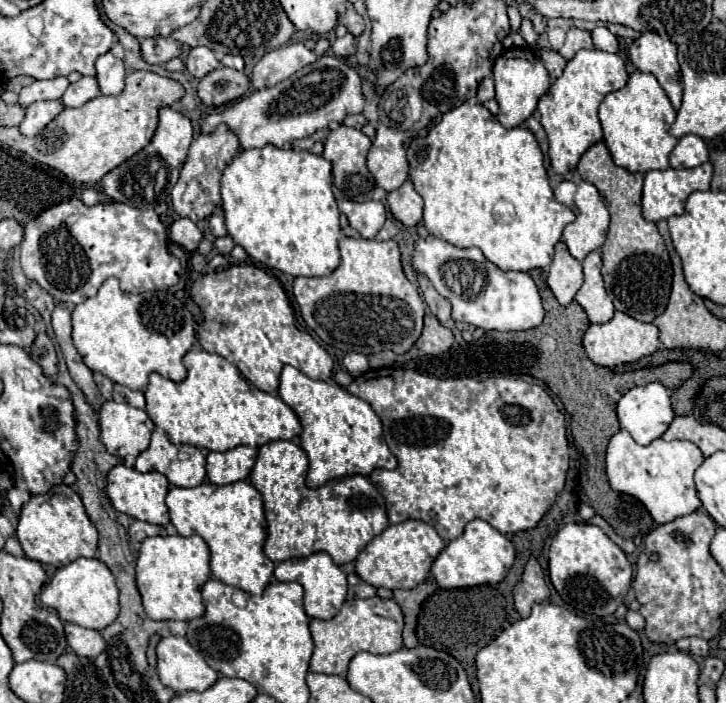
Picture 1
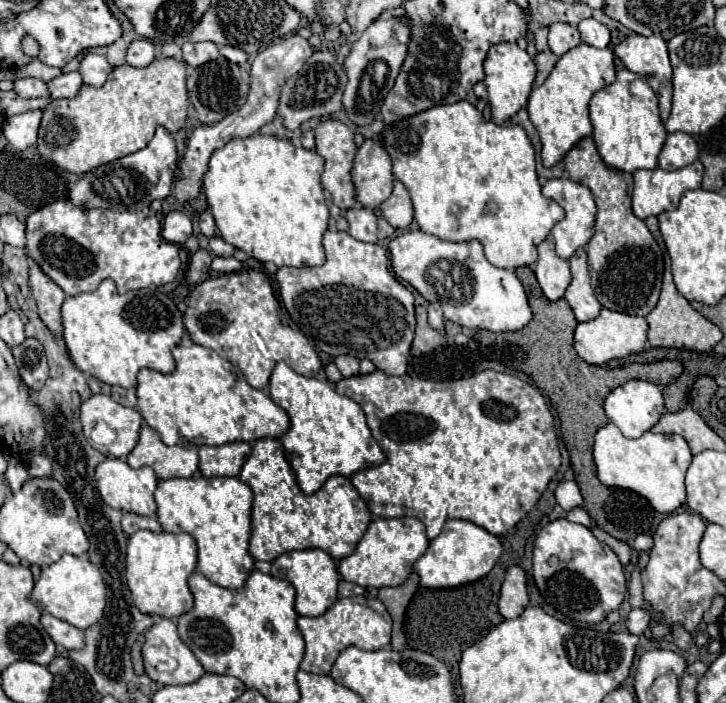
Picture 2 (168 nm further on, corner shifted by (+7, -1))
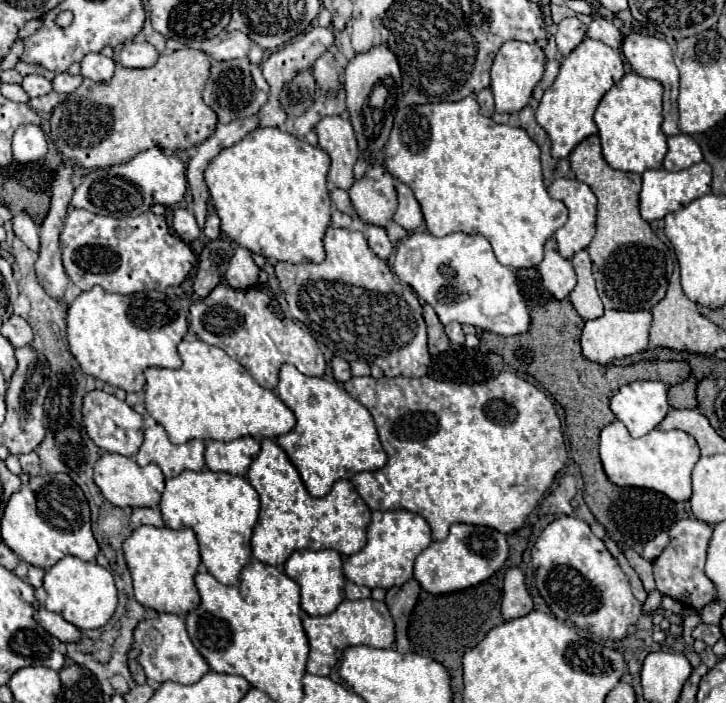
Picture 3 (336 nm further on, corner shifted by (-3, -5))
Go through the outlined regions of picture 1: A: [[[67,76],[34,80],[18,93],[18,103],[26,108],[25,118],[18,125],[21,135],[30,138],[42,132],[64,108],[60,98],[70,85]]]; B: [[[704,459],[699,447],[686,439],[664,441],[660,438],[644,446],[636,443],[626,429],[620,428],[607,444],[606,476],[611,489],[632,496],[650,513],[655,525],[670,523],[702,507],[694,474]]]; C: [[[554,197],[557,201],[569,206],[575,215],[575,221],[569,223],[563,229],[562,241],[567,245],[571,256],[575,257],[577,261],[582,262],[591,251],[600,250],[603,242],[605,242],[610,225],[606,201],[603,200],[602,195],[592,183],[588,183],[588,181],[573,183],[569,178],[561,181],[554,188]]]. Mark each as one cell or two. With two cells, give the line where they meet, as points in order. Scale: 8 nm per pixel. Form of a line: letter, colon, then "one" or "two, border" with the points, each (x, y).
A: two, border (59, 100), (36, 100), (25, 107)
B: one
C: one

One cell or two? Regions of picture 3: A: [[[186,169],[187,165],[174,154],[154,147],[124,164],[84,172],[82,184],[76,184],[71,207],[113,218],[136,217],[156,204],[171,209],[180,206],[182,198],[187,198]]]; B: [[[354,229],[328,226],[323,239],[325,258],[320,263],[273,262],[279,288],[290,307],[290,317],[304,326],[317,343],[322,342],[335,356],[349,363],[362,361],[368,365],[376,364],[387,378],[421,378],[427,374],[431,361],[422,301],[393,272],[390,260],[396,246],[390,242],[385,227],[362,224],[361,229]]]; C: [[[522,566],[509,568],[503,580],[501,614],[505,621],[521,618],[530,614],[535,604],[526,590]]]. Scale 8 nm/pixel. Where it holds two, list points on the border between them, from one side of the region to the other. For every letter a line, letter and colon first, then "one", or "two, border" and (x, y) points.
A: one
B: two, border (361, 228), (367, 245), (379, 257), (389, 262)
C: one

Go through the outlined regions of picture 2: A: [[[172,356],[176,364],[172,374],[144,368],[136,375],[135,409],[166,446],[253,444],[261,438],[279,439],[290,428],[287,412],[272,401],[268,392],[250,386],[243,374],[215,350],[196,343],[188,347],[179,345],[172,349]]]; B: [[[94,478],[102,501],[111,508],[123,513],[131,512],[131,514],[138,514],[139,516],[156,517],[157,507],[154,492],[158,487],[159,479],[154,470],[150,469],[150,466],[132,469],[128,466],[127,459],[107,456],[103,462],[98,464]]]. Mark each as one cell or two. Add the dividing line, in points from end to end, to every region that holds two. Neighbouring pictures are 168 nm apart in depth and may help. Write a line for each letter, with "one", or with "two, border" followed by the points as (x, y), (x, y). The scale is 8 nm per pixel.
A: one
B: one

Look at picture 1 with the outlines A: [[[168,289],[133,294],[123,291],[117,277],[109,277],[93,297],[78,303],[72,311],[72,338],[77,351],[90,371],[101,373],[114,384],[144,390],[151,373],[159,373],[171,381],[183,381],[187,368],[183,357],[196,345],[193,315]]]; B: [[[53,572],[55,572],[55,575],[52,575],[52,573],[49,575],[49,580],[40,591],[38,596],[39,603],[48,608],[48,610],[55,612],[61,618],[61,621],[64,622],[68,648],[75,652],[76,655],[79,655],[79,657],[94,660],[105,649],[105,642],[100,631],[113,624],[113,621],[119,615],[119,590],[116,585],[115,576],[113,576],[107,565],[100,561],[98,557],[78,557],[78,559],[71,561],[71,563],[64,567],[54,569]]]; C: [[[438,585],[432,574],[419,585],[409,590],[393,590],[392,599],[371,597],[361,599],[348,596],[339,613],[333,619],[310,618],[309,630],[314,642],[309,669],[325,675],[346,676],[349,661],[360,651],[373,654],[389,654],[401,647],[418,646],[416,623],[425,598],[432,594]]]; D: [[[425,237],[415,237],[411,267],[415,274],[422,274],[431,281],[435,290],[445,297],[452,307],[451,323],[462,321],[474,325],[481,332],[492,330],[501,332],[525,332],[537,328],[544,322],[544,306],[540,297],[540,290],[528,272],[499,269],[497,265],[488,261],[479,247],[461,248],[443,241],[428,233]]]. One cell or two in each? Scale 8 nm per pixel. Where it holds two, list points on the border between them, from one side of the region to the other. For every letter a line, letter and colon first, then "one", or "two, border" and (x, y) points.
A: one
B: two, border (64, 622), (74, 622), (99, 631)
C: two, border (392, 599), (400, 606), (403, 616), (403, 628), (401, 630), (403, 645)
D: one

